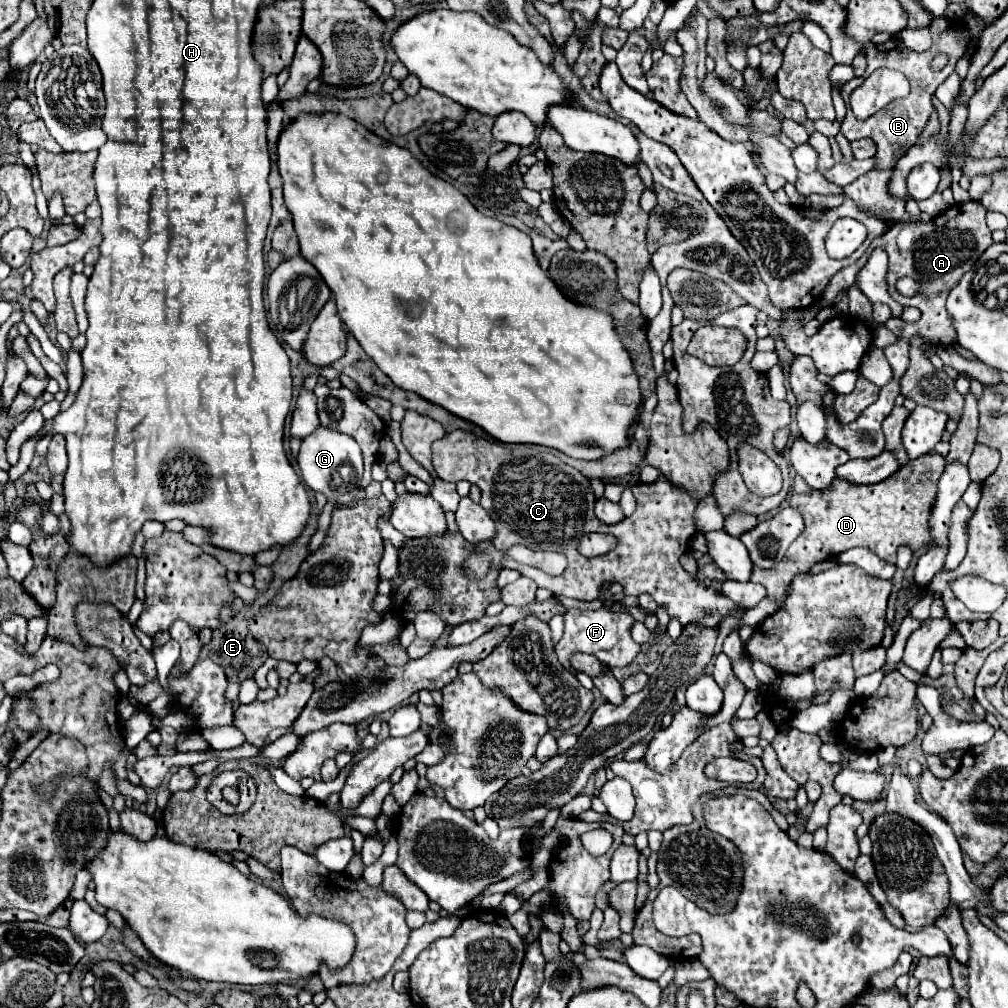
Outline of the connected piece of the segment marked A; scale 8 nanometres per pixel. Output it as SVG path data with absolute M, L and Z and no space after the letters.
M968 201L964 205L954 205L946 213L934 217L928 223L922 221L900 221L896 223L886 235L879 236L871 242L869 249L854 264L844 267L830 279L830 283L824 289L824 299L834 299L840 291L856 285L857 274L866 264L867 259L874 249L882 247L888 253L888 293L898 303L906 303L896 289L894 283L900 277L918 277L920 283L924 283L924 291L910 299L910 307L920 309L922 317L918 323L904 323L902 319L888 319L886 327L898 337L898 339L912 339L914 335L926 337L936 345L950 345L956 343L956 329L952 325L952 317L946 311L946 297L948 293L958 285L964 273L968 273L978 257L992 245L992 233L986 225L986 209L978 201Z

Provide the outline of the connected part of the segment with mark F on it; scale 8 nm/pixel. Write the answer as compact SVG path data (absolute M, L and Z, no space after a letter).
M568 609L568 613L564 615L564 635L558 641L558 645L554 647L558 661L570 669L570 655L572 653L590 653L594 657L598 657L598 661L606 667L628 667L630 663L634 663L634 659L638 657L638 653L642 651L640 645L632 639L630 629L636 623L636 619L626 613L626 611L606 611L606 609L598 609L598 611L580 611L580 609Z

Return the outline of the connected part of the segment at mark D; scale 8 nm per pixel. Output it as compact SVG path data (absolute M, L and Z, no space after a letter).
M928 453L928 455L922 455L920 459L908 461L902 469L898 469L890 479L886 479L882 483L856 485L856 483L844 481L844 479L836 479L832 483L832 487L824 489L824 491L812 489L806 481L802 481L796 475L794 485L792 485L792 495L790 495L790 507L804 515L806 531L790 545L786 557L776 567L772 567L772 569L754 567L752 581L762 583L768 589L768 597L780 599L784 595L784 589L792 581L792 577L796 577L798 573L808 573L814 563L834 559L834 557L838 557L838 553L842 553L846 549L868 547L886 563L896 563L896 551L902 545L910 547L912 551L922 549L924 545L928 545L928 513L932 511L932 501L936 501L936 485L938 485L942 469L944 469L944 457L938 453Z

